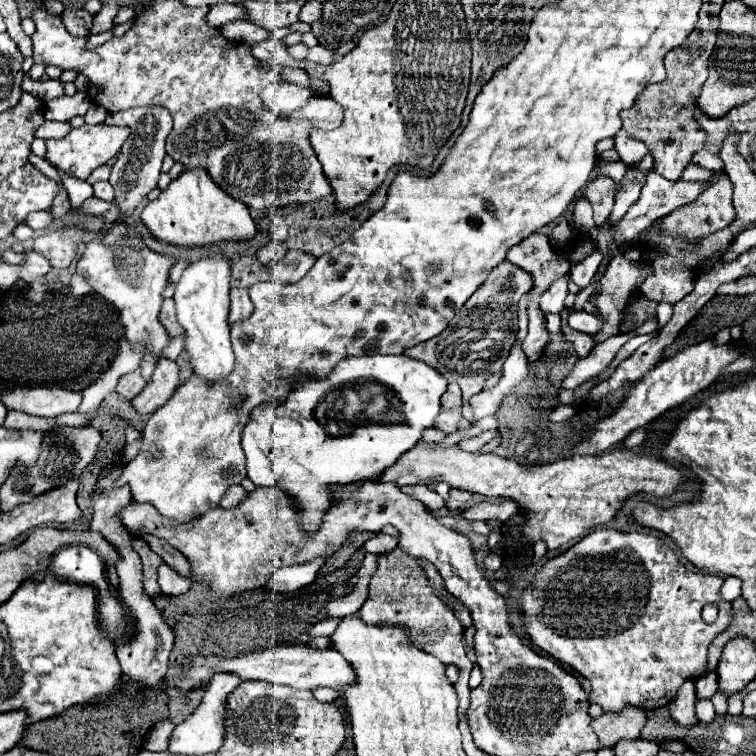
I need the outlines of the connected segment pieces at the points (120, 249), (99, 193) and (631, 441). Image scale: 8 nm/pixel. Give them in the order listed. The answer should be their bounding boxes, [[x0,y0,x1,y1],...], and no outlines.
[[77,234,173,358],[93,182,113,200],[625,426,649,448]]

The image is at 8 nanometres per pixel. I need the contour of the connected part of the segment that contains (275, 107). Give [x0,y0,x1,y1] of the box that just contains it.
[261,82,313,114]

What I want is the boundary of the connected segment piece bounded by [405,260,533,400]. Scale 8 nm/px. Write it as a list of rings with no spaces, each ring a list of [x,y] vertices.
[[[507,260],[501,262],[467,304],[455,312],[455,318],[439,336],[409,348],[405,354],[433,366],[449,382],[459,382],[465,400],[469,400],[481,392],[485,380],[493,372],[501,370],[503,360],[509,356],[511,344],[517,338],[517,302],[531,290],[531,284],[531,276],[525,270]]]

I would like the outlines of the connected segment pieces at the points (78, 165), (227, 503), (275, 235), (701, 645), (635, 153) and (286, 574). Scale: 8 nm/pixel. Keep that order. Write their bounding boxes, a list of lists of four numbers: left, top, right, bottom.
[[45,124,129,180],[221,486,247,510],[269,216,287,242],[521,528,733,714],[613,128,647,164],[269,556,323,592]]

